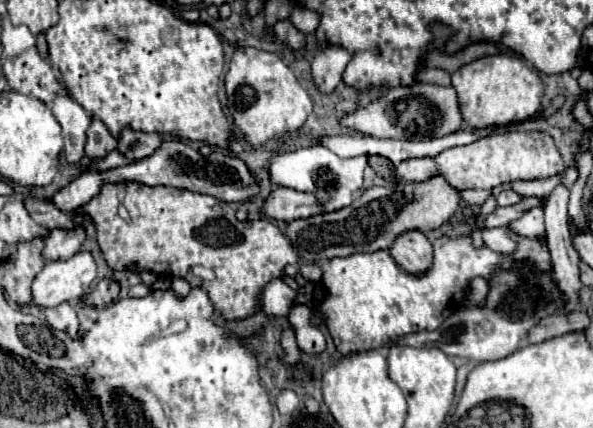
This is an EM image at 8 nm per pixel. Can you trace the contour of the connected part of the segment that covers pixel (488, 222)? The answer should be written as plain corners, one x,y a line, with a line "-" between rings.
521,197
519,203
509,205
509,207
497,207
487,219
485,219
485,227
507,227
511,221
519,219
525,211
529,211
531,207
541,207
537,197

